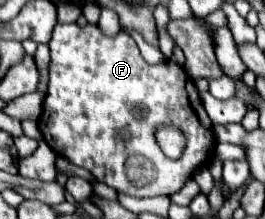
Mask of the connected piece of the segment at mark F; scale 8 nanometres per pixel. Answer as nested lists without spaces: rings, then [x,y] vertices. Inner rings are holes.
[[[56,24],[48,46],[52,54],[50,82],[42,114],[38,118],[38,128],[44,142],[58,156],[62,154],[72,164],[92,172],[98,182],[104,182],[116,192],[134,198],[170,196],[182,188],[196,168],[208,164],[208,156],[216,146],[212,120],[202,106],[192,78],[182,68],[168,62],[158,66],[146,64],[130,34],[120,32],[118,36],[110,38],[94,24],[88,24],[86,28],[76,24]],[[160,122],[172,122],[172,126],[180,126],[180,130],[184,130],[184,138],[188,138],[184,154],[176,160],[168,158],[160,146],[156,146],[156,138],[152,138],[152,130],[156,130]]]

